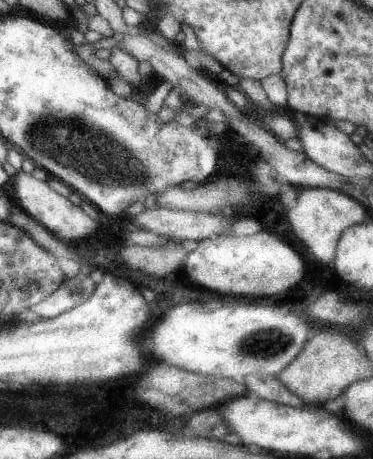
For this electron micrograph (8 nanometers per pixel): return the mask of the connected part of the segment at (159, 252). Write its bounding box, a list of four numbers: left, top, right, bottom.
[119,240,186,278]

